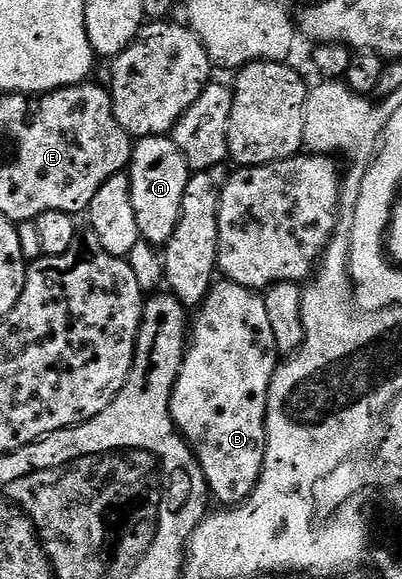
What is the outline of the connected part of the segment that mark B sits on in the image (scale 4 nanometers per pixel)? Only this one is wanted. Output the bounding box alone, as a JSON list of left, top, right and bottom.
[169,280,279,507]

